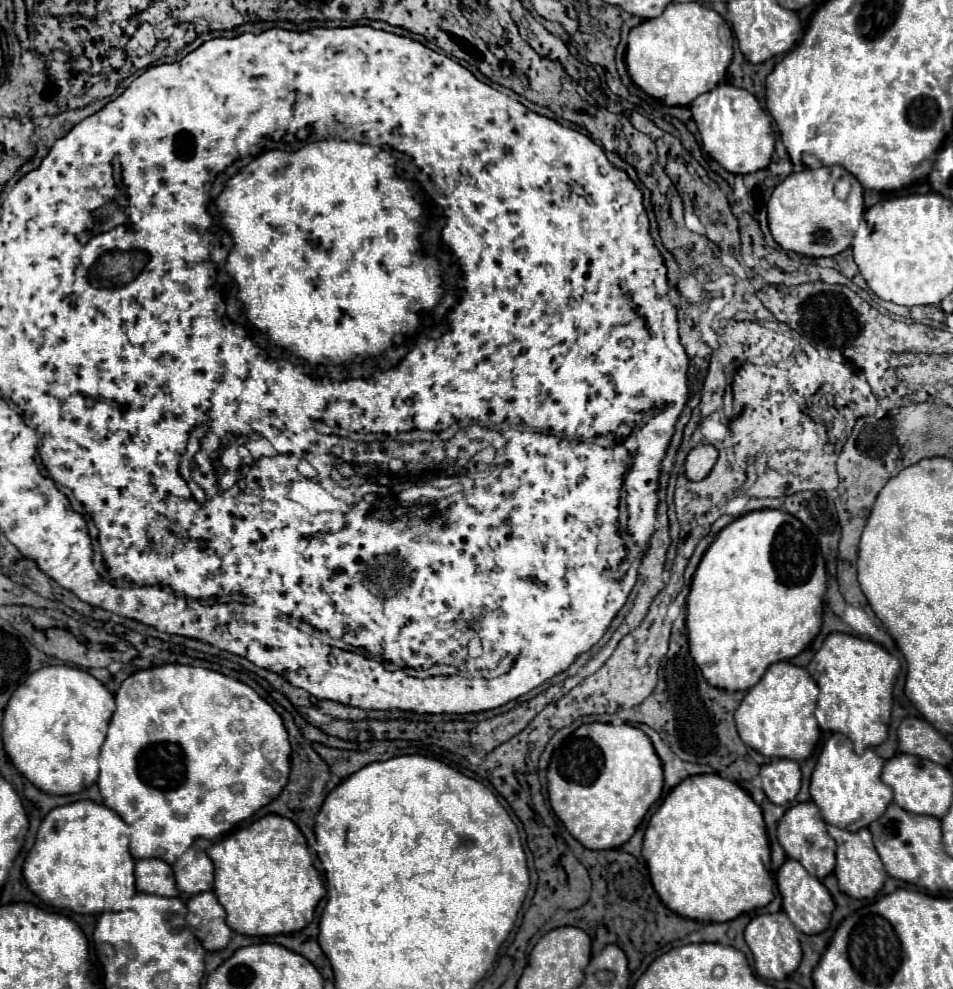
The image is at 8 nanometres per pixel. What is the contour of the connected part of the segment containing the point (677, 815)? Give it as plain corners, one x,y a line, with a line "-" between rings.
694,775
676,785
660,809
650,817
642,847
642,857
648,863
654,891
664,905
686,919
710,923
736,919
742,913
766,907
774,899
770,854
760,807
740,789
740,785
722,779
720,775

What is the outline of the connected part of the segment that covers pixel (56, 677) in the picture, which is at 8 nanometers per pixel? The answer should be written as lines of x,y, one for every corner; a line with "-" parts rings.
69,665
42,667
14,691
4,709
4,749
12,765
40,791
80,793
98,779
98,755
114,709
114,695
90,673

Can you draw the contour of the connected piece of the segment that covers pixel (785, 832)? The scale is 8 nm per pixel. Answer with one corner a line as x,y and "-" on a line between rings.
812,801
798,803
782,815
782,819
778,823
778,841
790,859
796,859
798,863
802,863
802,867
806,867
806,871
810,871
810,875
818,877
820,881
834,871
836,841
828,835
826,823
824,823
818,807

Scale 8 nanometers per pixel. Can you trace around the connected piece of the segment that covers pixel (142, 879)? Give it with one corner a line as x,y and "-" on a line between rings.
138,859
134,877
136,877
136,889
142,893
178,897
172,867
160,859

